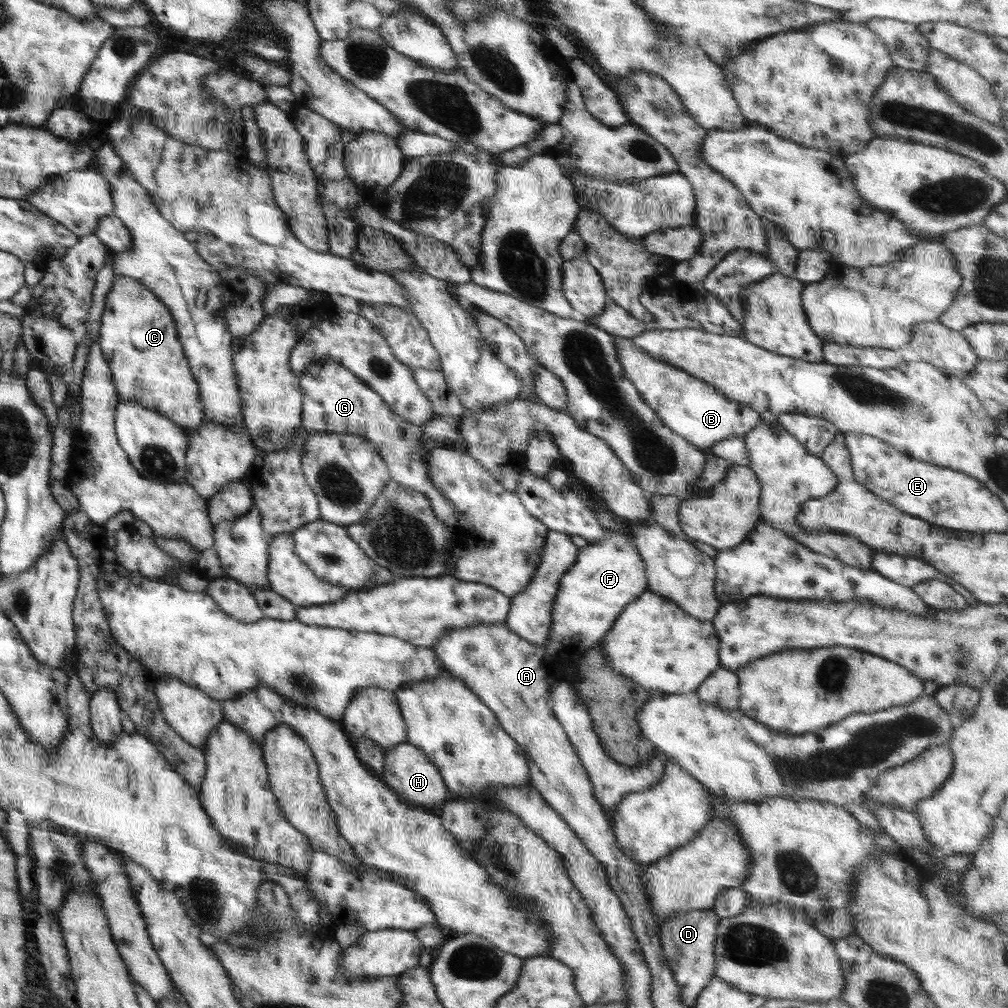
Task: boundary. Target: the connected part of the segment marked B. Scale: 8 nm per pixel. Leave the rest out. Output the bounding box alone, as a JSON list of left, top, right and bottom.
[613,337,760,451]

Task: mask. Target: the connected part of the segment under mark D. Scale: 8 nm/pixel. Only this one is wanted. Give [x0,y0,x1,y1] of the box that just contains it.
[661,909,720,1006]

